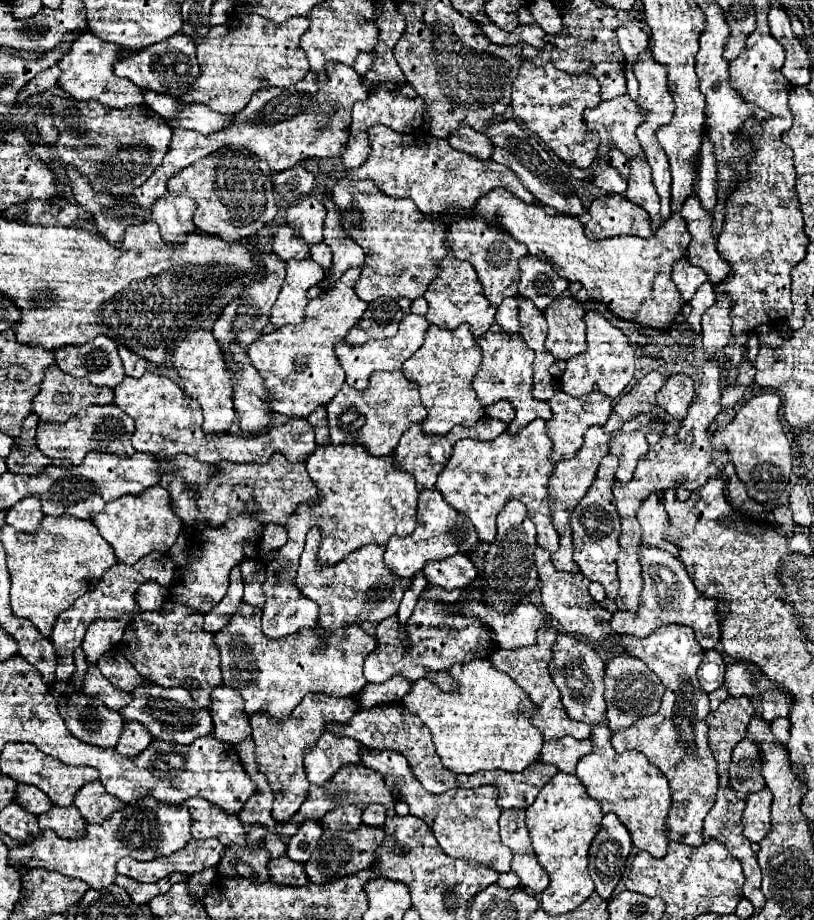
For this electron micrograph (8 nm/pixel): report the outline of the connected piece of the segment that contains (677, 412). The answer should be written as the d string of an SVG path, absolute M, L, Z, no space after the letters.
M673 374L657 392L657 406L665 408L677 420L685 420L687 408L695 396L693 380L683 374Z

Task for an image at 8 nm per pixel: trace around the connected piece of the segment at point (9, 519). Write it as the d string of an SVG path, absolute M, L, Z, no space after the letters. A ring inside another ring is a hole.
M33 496L19 500L19 504L9 508L7 514L5 514L7 524L11 524L13 528L17 528L21 532L29 532L29 534L33 534L39 528L41 520L43 520L41 502Z

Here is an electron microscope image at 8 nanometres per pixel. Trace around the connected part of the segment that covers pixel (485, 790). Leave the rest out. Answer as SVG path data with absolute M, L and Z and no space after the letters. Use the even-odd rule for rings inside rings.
M363 748L361 762L371 770L381 772L387 782L387 788L391 790L395 800L407 802L409 812L413 816L421 818L423 822L427 822L427 826L433 830L439 846L443 848L443 852L447 856L485 864L497 872L511 870L509 868L511 850L499 838L497 818L501 814L501 808L497 806L497 788L495 786L479 786L479 788L471 788L471 790L453 788L451 792L445 792L445 794L431 794L431 792L423 790L419 780L411 774L407 760L397 752L391 752L391 750L375 752L375 750Z

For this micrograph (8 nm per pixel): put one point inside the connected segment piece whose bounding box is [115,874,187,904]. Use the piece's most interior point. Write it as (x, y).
(141, 893)

